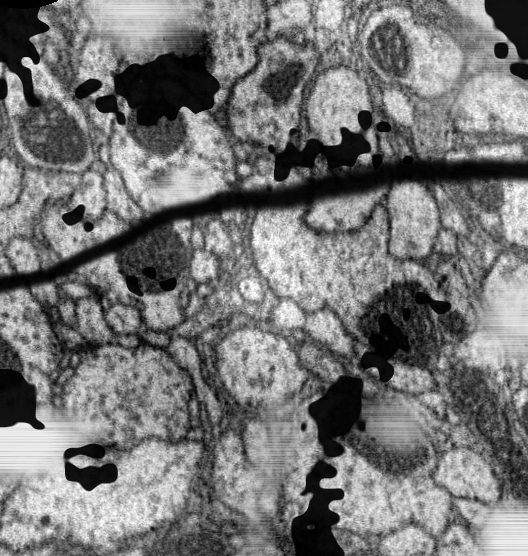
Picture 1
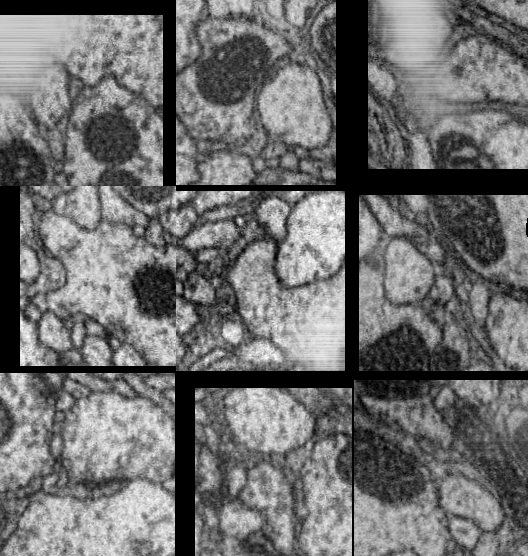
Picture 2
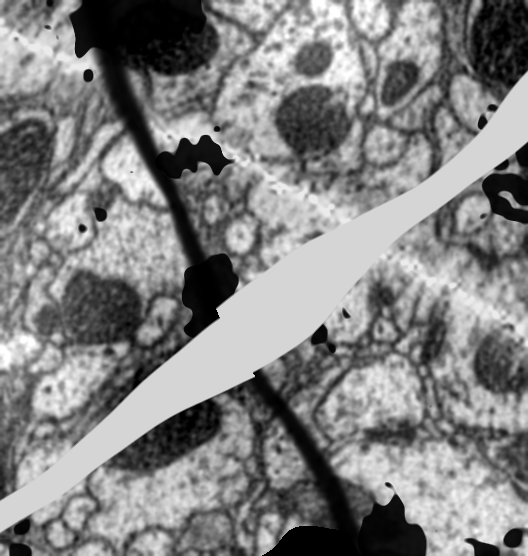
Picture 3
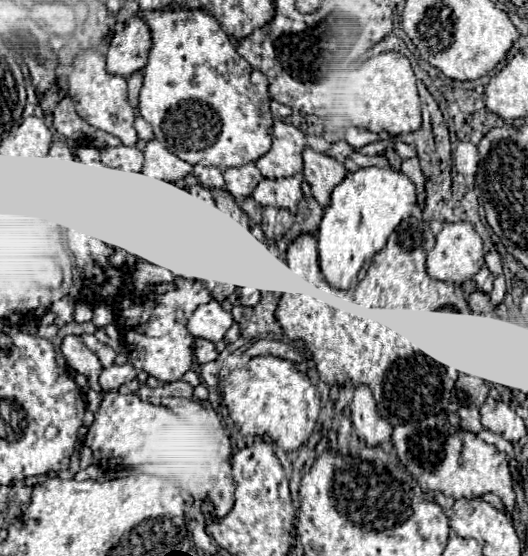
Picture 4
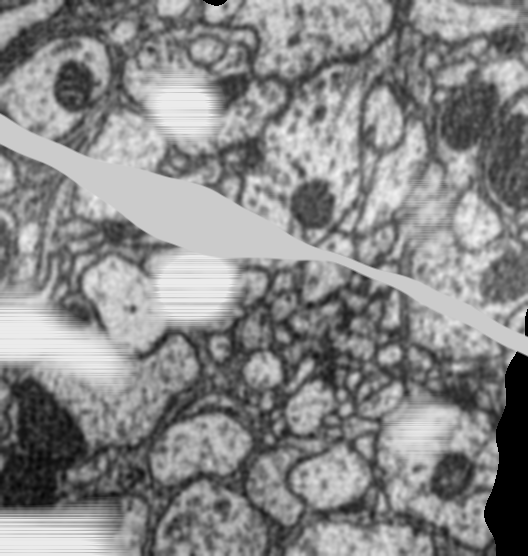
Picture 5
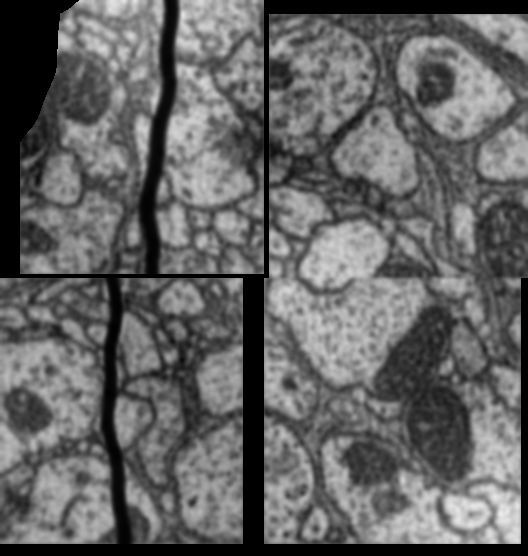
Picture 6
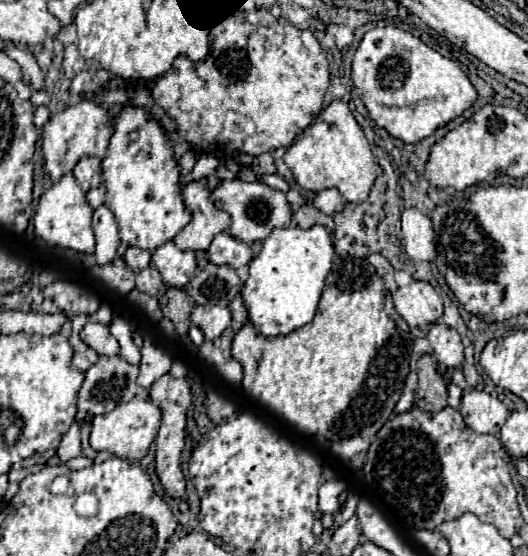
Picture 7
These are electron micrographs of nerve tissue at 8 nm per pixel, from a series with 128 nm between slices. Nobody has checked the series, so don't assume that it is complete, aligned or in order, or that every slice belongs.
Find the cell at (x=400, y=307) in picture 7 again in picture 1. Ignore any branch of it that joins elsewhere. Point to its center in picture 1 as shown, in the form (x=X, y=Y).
(x=415, y=216)

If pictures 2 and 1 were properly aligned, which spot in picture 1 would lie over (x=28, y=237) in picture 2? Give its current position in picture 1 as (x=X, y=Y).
(x=33, y=232)

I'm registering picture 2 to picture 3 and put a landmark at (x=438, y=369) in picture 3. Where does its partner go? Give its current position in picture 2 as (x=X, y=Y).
(x=47, y=419)

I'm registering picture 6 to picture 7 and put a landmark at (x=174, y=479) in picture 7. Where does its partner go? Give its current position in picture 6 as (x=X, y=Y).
(x=153, y=482)

